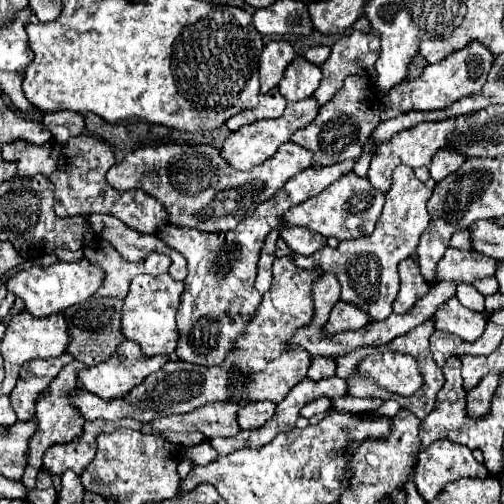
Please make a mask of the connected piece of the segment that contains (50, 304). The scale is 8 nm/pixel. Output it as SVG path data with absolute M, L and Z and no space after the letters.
M86 258L78 262L58 262L50 268L30 268L6 282L6 288L24 300L24 310L36 318L60 314L72 304L78 304L92 296L102 284L102 270L94 268Z

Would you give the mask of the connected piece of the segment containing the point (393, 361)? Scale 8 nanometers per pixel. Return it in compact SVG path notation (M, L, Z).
M402 352L366 356L358 364L356 374L374 380L380 388L398 396L412 396L422 386L418 362L414 360L414 356Z

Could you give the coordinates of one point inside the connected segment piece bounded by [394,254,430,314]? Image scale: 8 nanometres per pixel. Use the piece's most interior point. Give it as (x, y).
(412, 287)

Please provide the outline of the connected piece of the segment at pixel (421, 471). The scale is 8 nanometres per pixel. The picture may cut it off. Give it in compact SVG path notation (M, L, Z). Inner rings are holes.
M438 440L430 448L420 450L418 462L416 462L416 468L414 468L414 484L416 484L420 496L426 502L434 500L448 482L454 482L454 480L464 478L464 476L468 476L468 478L486 478L486 476L490 476L486 466L474 460L470 448L466 448L462 444L456 444L456 442L450 442L450 440Z

